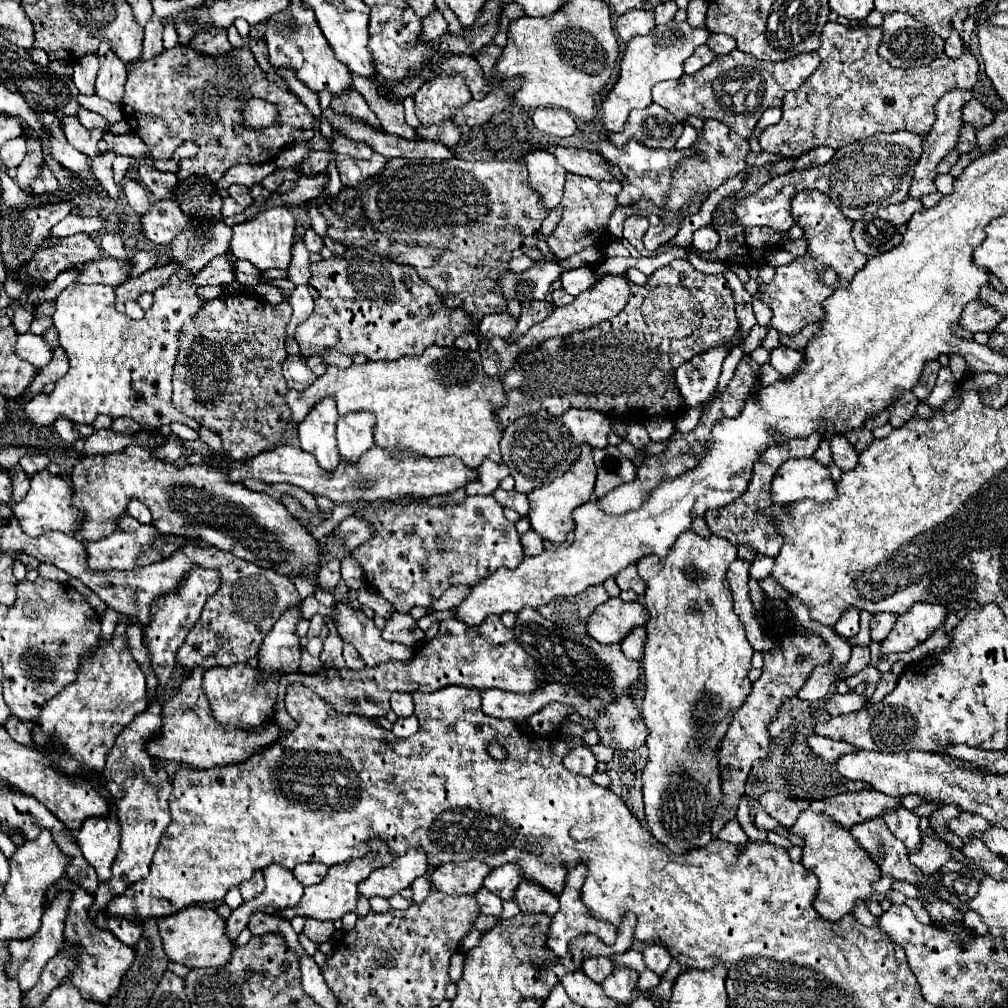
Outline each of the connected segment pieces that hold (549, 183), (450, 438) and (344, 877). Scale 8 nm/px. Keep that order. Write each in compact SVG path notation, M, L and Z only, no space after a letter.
M535 149L527 153L523 159L529 169L529 187L533 187L533 191L539 193L547 209L557 207L563 195L567 171L545 149Z
M431 345L425 353L415 357L399 357L397 361L367 361L363 365L349 365L347 369L339 369L327 365L327 371L317 377L305 391L289 389L285 401L291 409L289 423L299 425L307 413L317 405L317 401L333 397L337 403L337 413L347 415L355 411L367 411L375 417L375 445L381 449L393 451L401 457L405 451L413 451L419 457L459 457L469 467L479 467L485 457L493 461L501 461L499 439L503 429L495 419L495 409L505 403L503 383L501 379L485 377L481 369L481 357L477 351L463 351L457 347L439 347Z
M373 839L373 841L369 841L369 847L371 847L371 851L367 853L367 857L363 857L363 859L351 859L347 863L335 865L335 867L329 869L327 877L319 885L305 887L305 895L303 895L303 917L315 917L315 919L321 919L321 921L323 919L337 921L345 913L355 911L355 903L357 903L357 897L359 897L357 885L361 881L365 881L371 875L371 871L375 871L379 867L385 867L385 865L389 865L393 861L393 853L385 845L385 841Z

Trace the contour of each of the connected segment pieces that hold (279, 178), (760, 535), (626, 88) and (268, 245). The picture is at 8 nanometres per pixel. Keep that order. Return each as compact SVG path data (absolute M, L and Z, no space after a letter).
M277 169L275 173L271 173L269 177L265 177L263 181L261 181L261 185L267 189L267 191L277 191L279 189L279 185L285 181L285 179L291 179L291 181L295 181L295 179L299 179L299 173L297 173L297 169Z
M815 431L805 439L791 439L791 441L783 441L779 445L767 447L753 465L753 473L751 473L751 481L747 485L747 491L739 499L735 499L731 505L719 507L719 509L709 509L705 513L705 521L711 529L711 533L729 539L733 545L745 543L745 545L751 545L757 553L763 553L767 557L777 557L777 553L783 545L783 535L777 529L777 521L763 513L765 507L775 505L775 503L771 503L771 481L783 461L793 459L793 457L813 457L821 439L823 439L823 435L819 431Z
M675 19L665 27L657 25L653 29L653 33L649 33L647 37L633 37L633 41L627 43L625 55L621 59L619 79L603 101L603 109L601 109L603 125L613 133L623 131L629 111L649 107L651 89L655 83L681 77L683 61L695 51L695 47L703 45L707 41L707 37L709 37L709 31L705 27L691 27L687 21L675 21Z
M273 207L267 211L259 211L255 219L239 223L233 227L231 253L237 259L245 259L253 263L257 269L279 269L287 271L291 265L291 247L295 241L295 221L287 207Z

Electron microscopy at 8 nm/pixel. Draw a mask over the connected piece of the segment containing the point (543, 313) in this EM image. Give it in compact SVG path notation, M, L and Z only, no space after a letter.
M523 301L521 303L521 317L517 323L517 329L513 331L513 337L519 337L521 333L527 333L527 329L535 323L541 323L553 313L555 305L547 301Z

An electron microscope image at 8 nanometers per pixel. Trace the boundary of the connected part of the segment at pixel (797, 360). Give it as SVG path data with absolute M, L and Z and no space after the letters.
M777 347L771 351L771 361L769 361L781 375L793 375L801 369L801 365L805 363L805 357L801 351L789 349L789 347Z

